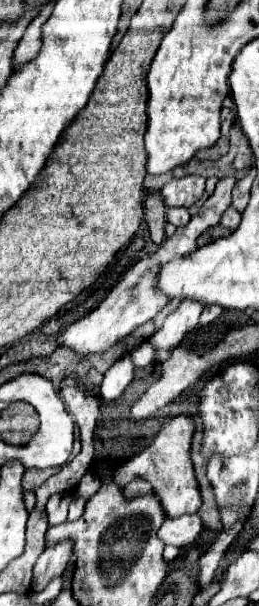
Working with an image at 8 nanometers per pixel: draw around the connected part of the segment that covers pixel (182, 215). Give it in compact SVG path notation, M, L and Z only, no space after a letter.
M170 207L168 209L168 221L176 227L186 225L190 221L190 213L188 213L188 209L182 209L182 207Z

